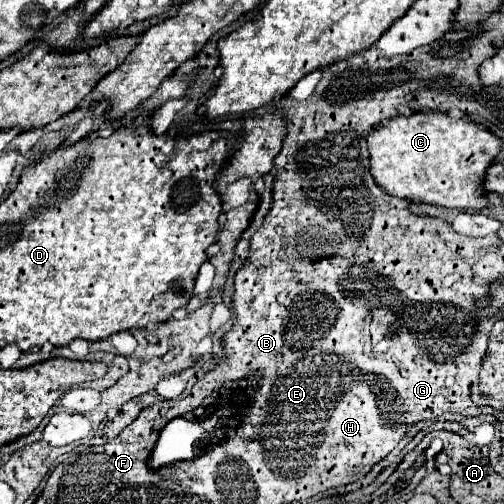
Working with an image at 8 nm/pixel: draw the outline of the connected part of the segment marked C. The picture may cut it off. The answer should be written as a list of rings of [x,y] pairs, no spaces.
[[[415,112],[411,116],[397,116],[387,126],[373,130],[367,136],[367,146],[371,154],[371,174],[375,182],[391,196],[407,198],[413,202],[431,202],[445,208],[485,208],[487,192],[483,190],[483,180],[489,166],[501,152],[503,140],[491,134],[477,122],[455,120],[447,114],[427,114]]]

